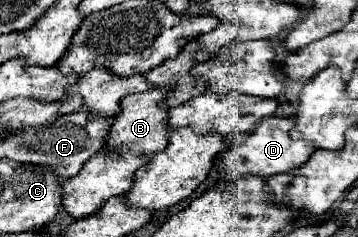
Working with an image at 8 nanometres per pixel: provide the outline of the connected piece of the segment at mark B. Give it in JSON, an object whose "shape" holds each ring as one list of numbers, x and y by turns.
{"shape":[[152,88,140,94,130,94,122,100,122,112,116,116,114,126,108,136,108,146,120,152,134,152,134,154,154,154,166,148,168,134,170,134,170,124,168,124,168,108,160,106,162,100,166,100,170,88]]}

